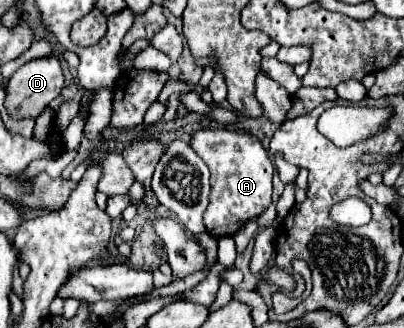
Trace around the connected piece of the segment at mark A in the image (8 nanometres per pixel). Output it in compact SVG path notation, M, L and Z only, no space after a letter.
M198 129L190 137L190 147L212 173L210 205L204 213L204 223L212 237L232 237L248 219L266 211L272 201L274 165L268 151L254 135L224 129Z

